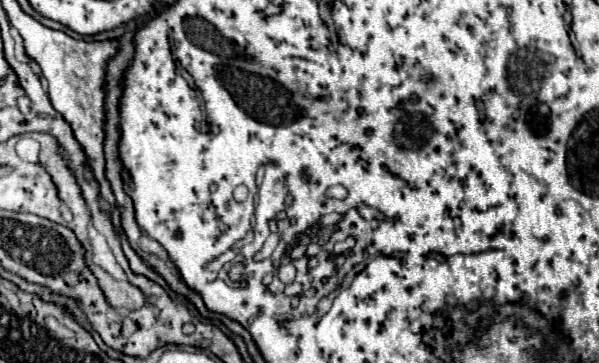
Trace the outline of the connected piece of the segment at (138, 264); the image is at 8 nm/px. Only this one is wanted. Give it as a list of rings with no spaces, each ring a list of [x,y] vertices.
[[[120,232],[120,240],[122,240],[122,248],[124,248],[124,254],[126,254],[126,258],[128,258],[128,262],[130,262],[130,268],[136,272],[136,274],[144,274],[144,276],[148,276],[148,278],[152,278],[152,280],[156,280],[156,282],[160,282],[162,286],[166,286],[166,282],[164,282],[164,278],[154,270],[154,268],[150,268],[134,250],[132,250],[132,246],[128,244],[128,238],[124,236],[124,232]]]

